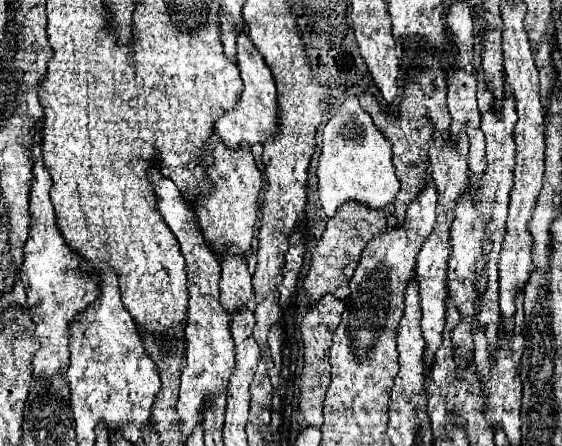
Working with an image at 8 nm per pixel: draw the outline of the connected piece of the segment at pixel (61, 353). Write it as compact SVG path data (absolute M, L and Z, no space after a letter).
M34 130L34 144L30 148L32 154L32 172L34 178L30 182L30 232L28 240L24 244L24 264L20 270L20 278L26 286L28 294L28 308L32 312L32 320L36 324L34 336L40 342L38 352L34 354L34 372L44 372L46 378L54 376L56 372L62 372L64 366L68 366L70 350L70 322L76 318L78 312L84 312L98 296L100 288L92 274L86 272L86 262L76 256L66 240L62 238L58 226L56 226L56 214L50 202L50 174L42 164L42 136L40 130Z

